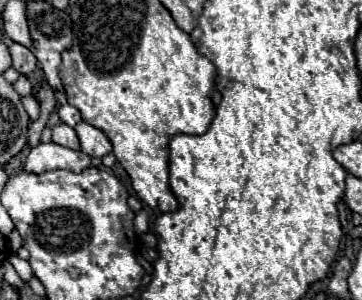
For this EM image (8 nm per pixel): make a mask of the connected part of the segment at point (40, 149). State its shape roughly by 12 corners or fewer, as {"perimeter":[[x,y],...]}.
{"perimeter":[[56,143],[30,149],[22,169],[82,171],[90,157]]}

